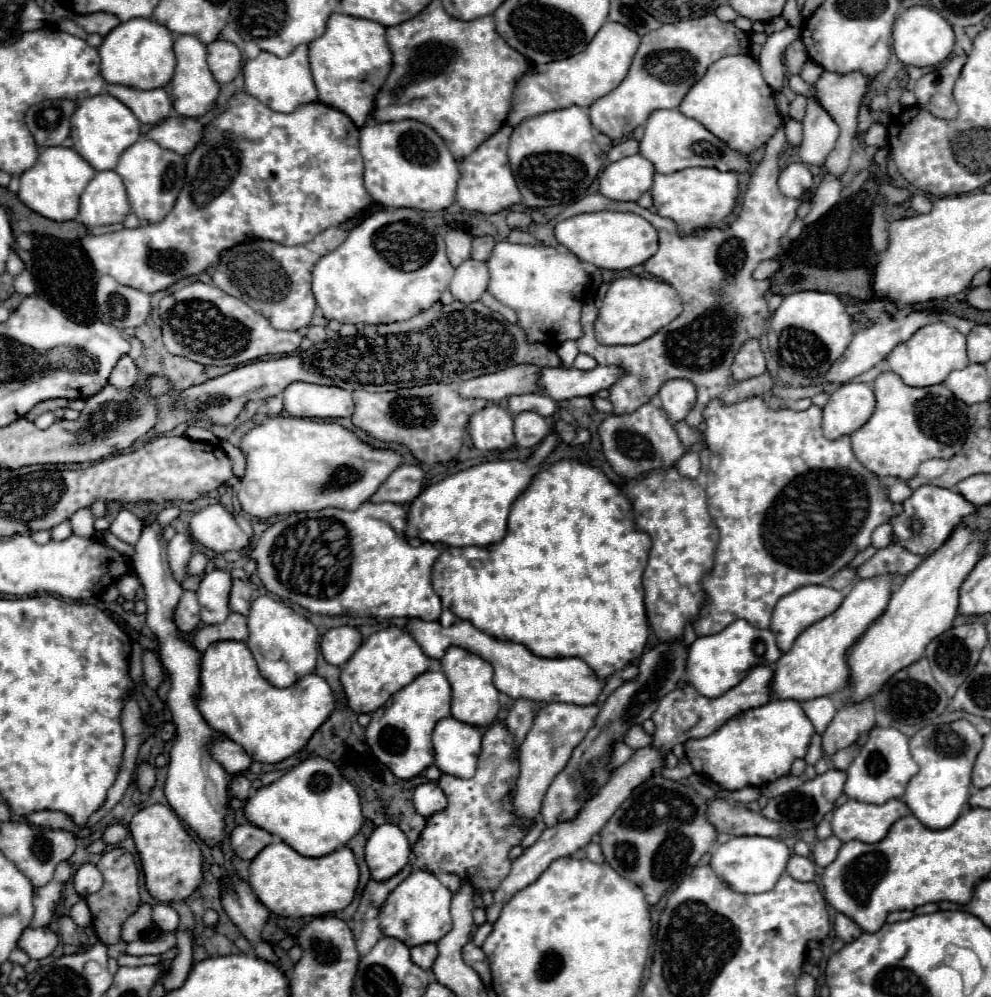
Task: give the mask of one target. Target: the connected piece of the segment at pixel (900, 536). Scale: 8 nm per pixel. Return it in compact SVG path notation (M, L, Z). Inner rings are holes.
M923 485L915 489L909 499L903 501L903 511L891 519L893 541L915 555L929 555L937 551L953 533L953 529L959 525L959 521L973 511L975 505L971 505L957 491L935 487L935 485Z

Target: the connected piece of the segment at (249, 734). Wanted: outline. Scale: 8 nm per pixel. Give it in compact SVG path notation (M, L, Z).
M243 641L213 643L201 657L199 711L215 731L239 743L253 761L279 763L301 751L333 709L335 697L323 677L309 673L291 687L279 689L261 677Z

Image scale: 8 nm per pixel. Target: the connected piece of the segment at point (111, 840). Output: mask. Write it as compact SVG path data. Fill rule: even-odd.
M109 825L105 831L103 831L103 841L107 845L117 845L121 843L123 839L127 837L127 829L123 825Z

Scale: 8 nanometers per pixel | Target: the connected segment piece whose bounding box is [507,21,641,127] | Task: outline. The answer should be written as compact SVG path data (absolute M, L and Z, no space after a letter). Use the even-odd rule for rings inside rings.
M607 21L593 41L587 45L587 49L579 55L573 55L563 61L553 61L545 65L535 65L533 73L527 73L517 89L515 89L515 101L513 109L507 117L507 125L515 127L527 117L563 109L569 105L579 105L579 107L589 107L595 99L607 95L613 91L627 75L631 59L639 47L641 37L635 35L629 27L623 27L623 23L611 23Z

